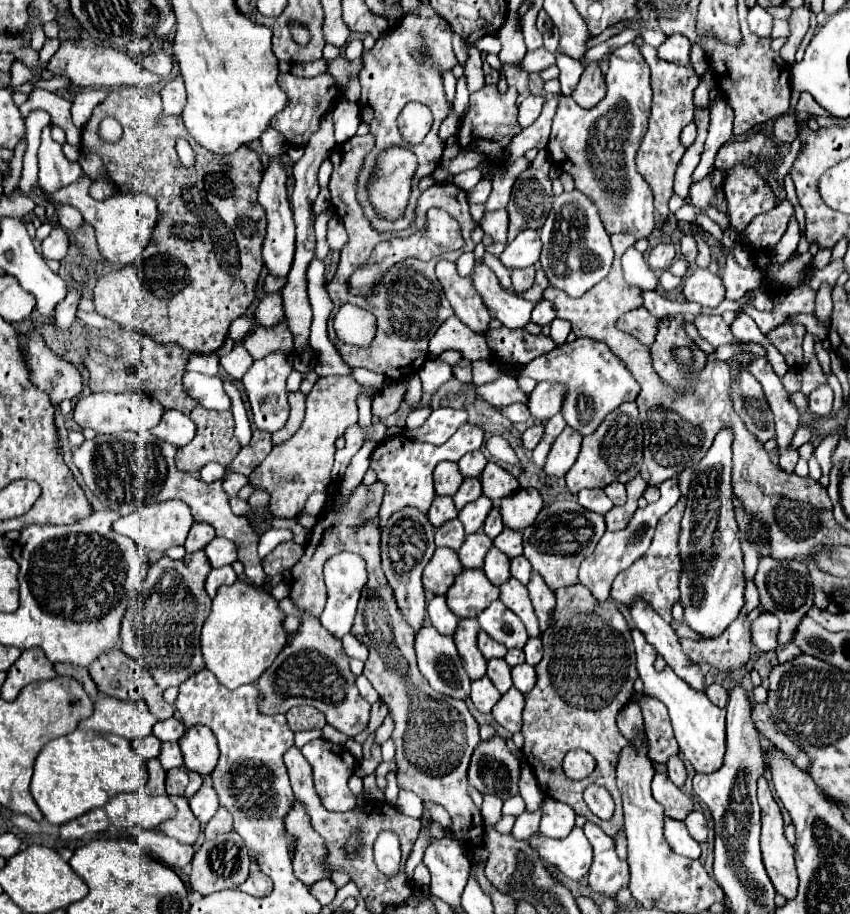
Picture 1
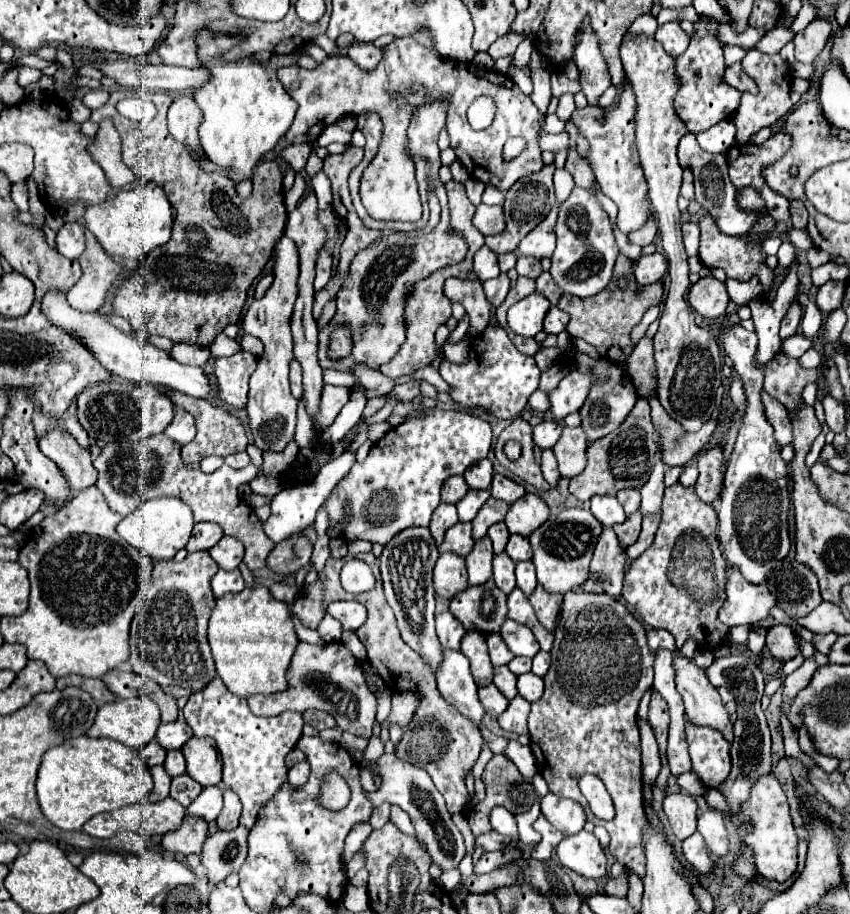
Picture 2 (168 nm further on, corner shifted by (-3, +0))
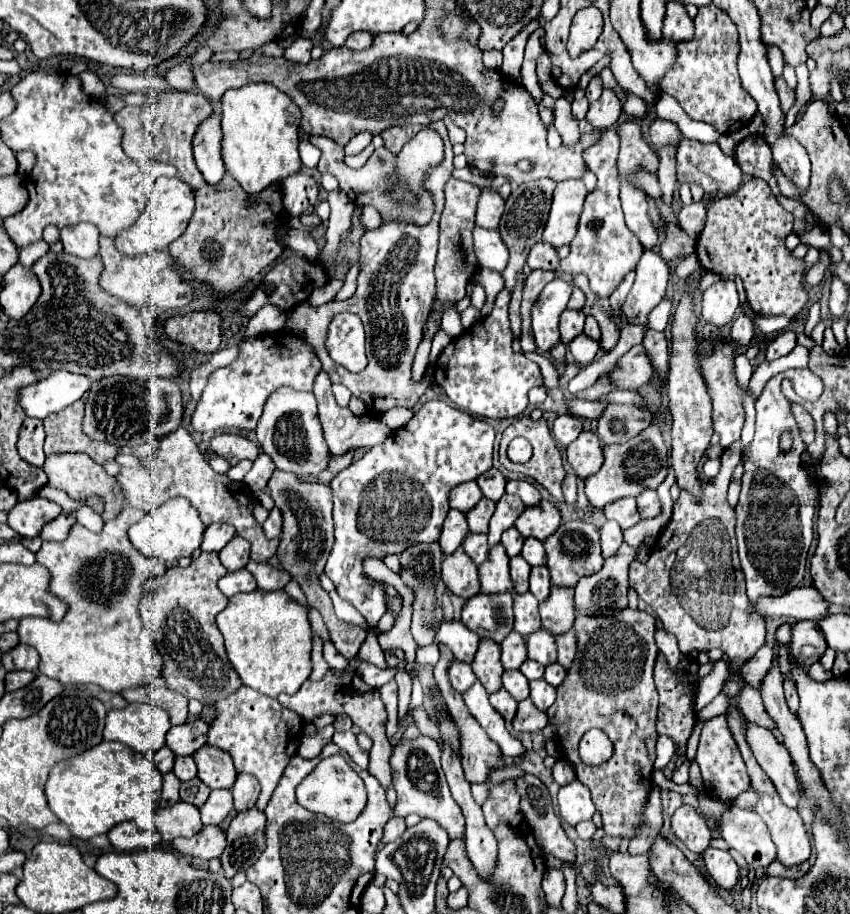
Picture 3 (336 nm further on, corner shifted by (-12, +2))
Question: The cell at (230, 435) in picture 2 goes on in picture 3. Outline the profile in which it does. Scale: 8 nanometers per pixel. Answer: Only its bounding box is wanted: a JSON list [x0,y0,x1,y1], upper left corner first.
[211,436,259,466]

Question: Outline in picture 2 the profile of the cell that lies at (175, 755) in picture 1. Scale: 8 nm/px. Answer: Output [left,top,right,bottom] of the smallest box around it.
[164,750,186,778]

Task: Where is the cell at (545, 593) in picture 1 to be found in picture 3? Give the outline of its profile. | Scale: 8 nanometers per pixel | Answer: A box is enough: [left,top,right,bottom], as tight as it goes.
[539,588,575,636]

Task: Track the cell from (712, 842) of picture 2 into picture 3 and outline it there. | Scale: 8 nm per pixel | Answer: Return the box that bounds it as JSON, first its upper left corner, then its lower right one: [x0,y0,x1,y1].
[721,806,777,868]

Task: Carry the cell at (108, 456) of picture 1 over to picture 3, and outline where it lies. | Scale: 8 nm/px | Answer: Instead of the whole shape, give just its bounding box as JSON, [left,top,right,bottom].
[115,426,279,562]

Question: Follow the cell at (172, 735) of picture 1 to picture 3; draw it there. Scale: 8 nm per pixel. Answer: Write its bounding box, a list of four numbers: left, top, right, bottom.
[167,720,209,756]

